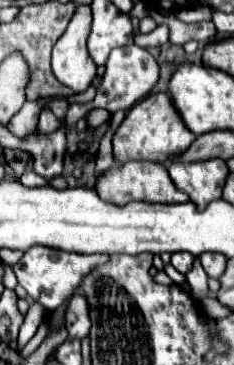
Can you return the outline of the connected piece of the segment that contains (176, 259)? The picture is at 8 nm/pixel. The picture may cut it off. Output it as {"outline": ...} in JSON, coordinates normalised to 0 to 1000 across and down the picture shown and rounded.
{"outline":[[[748,693],[748,699],[731,699],[731,726],[739,726],[765,748],[799,748],[799,742],[816,737],[825,715],[833,715],[833,704],[825,704],[816,693]]]}

